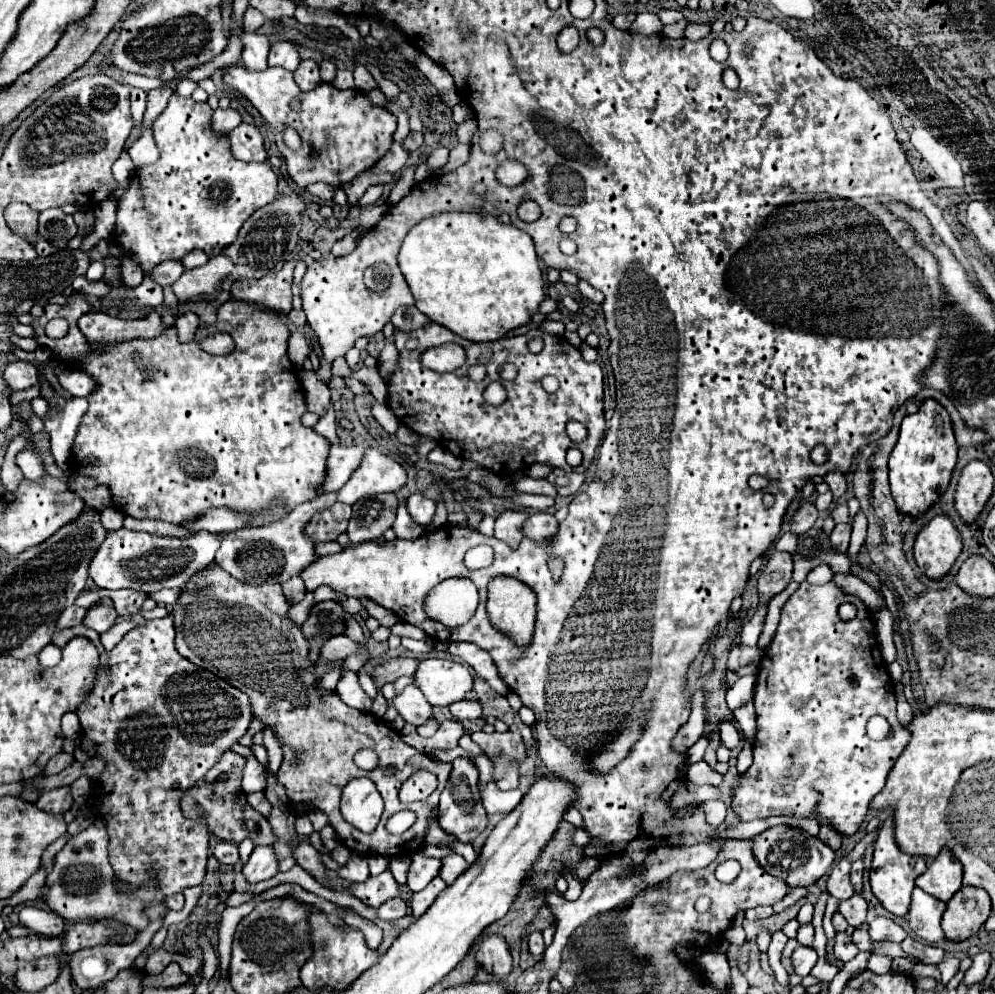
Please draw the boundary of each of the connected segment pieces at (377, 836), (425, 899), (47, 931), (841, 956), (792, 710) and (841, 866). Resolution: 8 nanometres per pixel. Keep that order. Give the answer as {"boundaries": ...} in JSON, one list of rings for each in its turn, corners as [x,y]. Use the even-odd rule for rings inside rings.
{"boundaries":[[[[213,565],[191,577],[173,605],[173,621],[177,631],[175,647],[197,667],[215,673],[231,687],[249,695],[253,717],[261,719],[265,727],[271,727],[283,747],[283,763],[277,771],[277,781],[285,787],[285,793],[293,805],[309,803],[311,809],[323,811],[329,817],[329,825],[335,829],[339,841],[353,853],[411,857],[413,851],[417,851],[425,841],[423,837],[429,823],[429,813],[437,807],[439,795],[445,789],[451,763],[425,757],[417,749],[409,747],[397,731],[373,715],[353,711],[347,715],[347,721],[339,721],[337,705],[345,703],[335,691],[323,691],[319,687],[315,665],[309,661],[309,641],[303,637],[299,625],[287,617],[289,607],[291,603],[285,599],[281,585],[247,585],[245,581],[235,579],[227,571]],[[363,747],[371,747],[379,753],[379,769],[367,773],[353,765],[353,755]],[[419,763],[423,769],[437,775],[439,787],[421,803],[401,805],[397,799],[399,787],[409,775],[413,775],[413,771],[419,769]],[[353,777],[371,779],[385,801],[381,823],[369,835],[357,827],[351,827],[339,811],[341,789]],[[405,807],[417,813],[417,823],[401,835],[387,833],[387,811],[401,811]]],[[[435,877],[423,891],[413,893],[413,901],[411,901],[411,913],[413,913],[413,917],[419,919],[445,887],[447,887],[445,881],[441,877]]],[[[23,907],[19,913],[19,921],[21,925],[25,925],[27,929],[31,929],[37,935],[45,935],[45,937],[59,937],[65,933],[65,921],[63,917],[55,917],[53,911],[45,911],[45,909],[37,909],[37,907]]],[[[837,933],[837,937],[835,937],[835,957],[845,963],[845,961],[851,961],[857,953],[859,953],[859,949],[853,945],[851,937],[847,937],[847,933]]],[[[803,581],[781,609],[779,629],[761,659],[755,685],[755,759],[747,773],[739,775],[737,787],[731,793],[731,809],[739,821],[793,815],[799,819],[823,819],[837,833],[847,837],[855,835],[869,811],[869,799],[885,787],[889,769],[905,749],[905,741],[911,737],[909,731],[897,721],[895,705],[895,689],[887,663],[881,659],[873,617],[865,603],[853,595],[845,595],[833,581],[825,585],[811,585]],[[841,603],[851,603],[857,607],[855,619],[843,621],[839,617]],[[873,715],[887,717],[891,725],[891,733],[883,741],[873,741],[865,733],[865,725]]],[[[843,859],[833,867],[833,871],[831,871],[829,879],[827,879],[827,891],[835,899],[845,901],[845,899],[849,899],[853,895],[853,885],[849,881],[849,869],[851,869],[851,863],[847,859]]]]}

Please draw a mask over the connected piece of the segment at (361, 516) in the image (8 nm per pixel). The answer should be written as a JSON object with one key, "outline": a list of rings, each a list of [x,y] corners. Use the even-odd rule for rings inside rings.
{"outline":[[[393,493],[359,499],[353,505],[347,535],[353,543],[379,539],[395,521],[397,497]]]}

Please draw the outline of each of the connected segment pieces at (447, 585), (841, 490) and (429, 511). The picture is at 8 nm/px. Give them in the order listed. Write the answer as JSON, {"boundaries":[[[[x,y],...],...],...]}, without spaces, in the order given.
{"boundaries":[[[[451,577],[441,581],[425,601],[425,613],[433,621],[443,623],[445,627],[459,627],[467,623],[477,609],[477,587],[471,579]]],[[[835,471],[835,473],[827,473],[823,479],[825,479],[825,483],[829,485],[829,489],[831,489],[831,493],[833,493],[835,499],[839,499],[841,495],[845,495],[845,491],[847,491],[847,481],[845,481],[843,475],[839,475],[839,473]]],[[[411,495],[407,499],[407,511],[409,511],[413,521],[427,527],[427,523],[431,521],[431,517],[435,513],[435,501],[431,501],[431,499],[423,497],[423,495]]]]}

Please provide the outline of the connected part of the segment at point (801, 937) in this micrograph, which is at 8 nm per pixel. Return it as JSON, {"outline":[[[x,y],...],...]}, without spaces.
{"outline":[[[801,925],[797,933],[797,941],[805,947],[811,947],[813,945],[813,925]]]}

